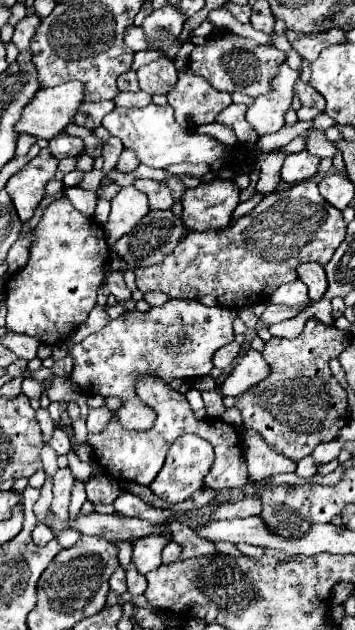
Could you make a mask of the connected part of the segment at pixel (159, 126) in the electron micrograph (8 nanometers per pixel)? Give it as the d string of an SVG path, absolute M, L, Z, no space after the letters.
M147 105L143 109L113 109L103 119L103 127L109 131L111 137L121 139L123 147L129 147L135 151L137 159L143 165L155 167L155 169L167 169L173 163L213 163L219 157L223 157L225 149L215 143L209 135L199 135L185 131L173 115L173 109L169 105Z

